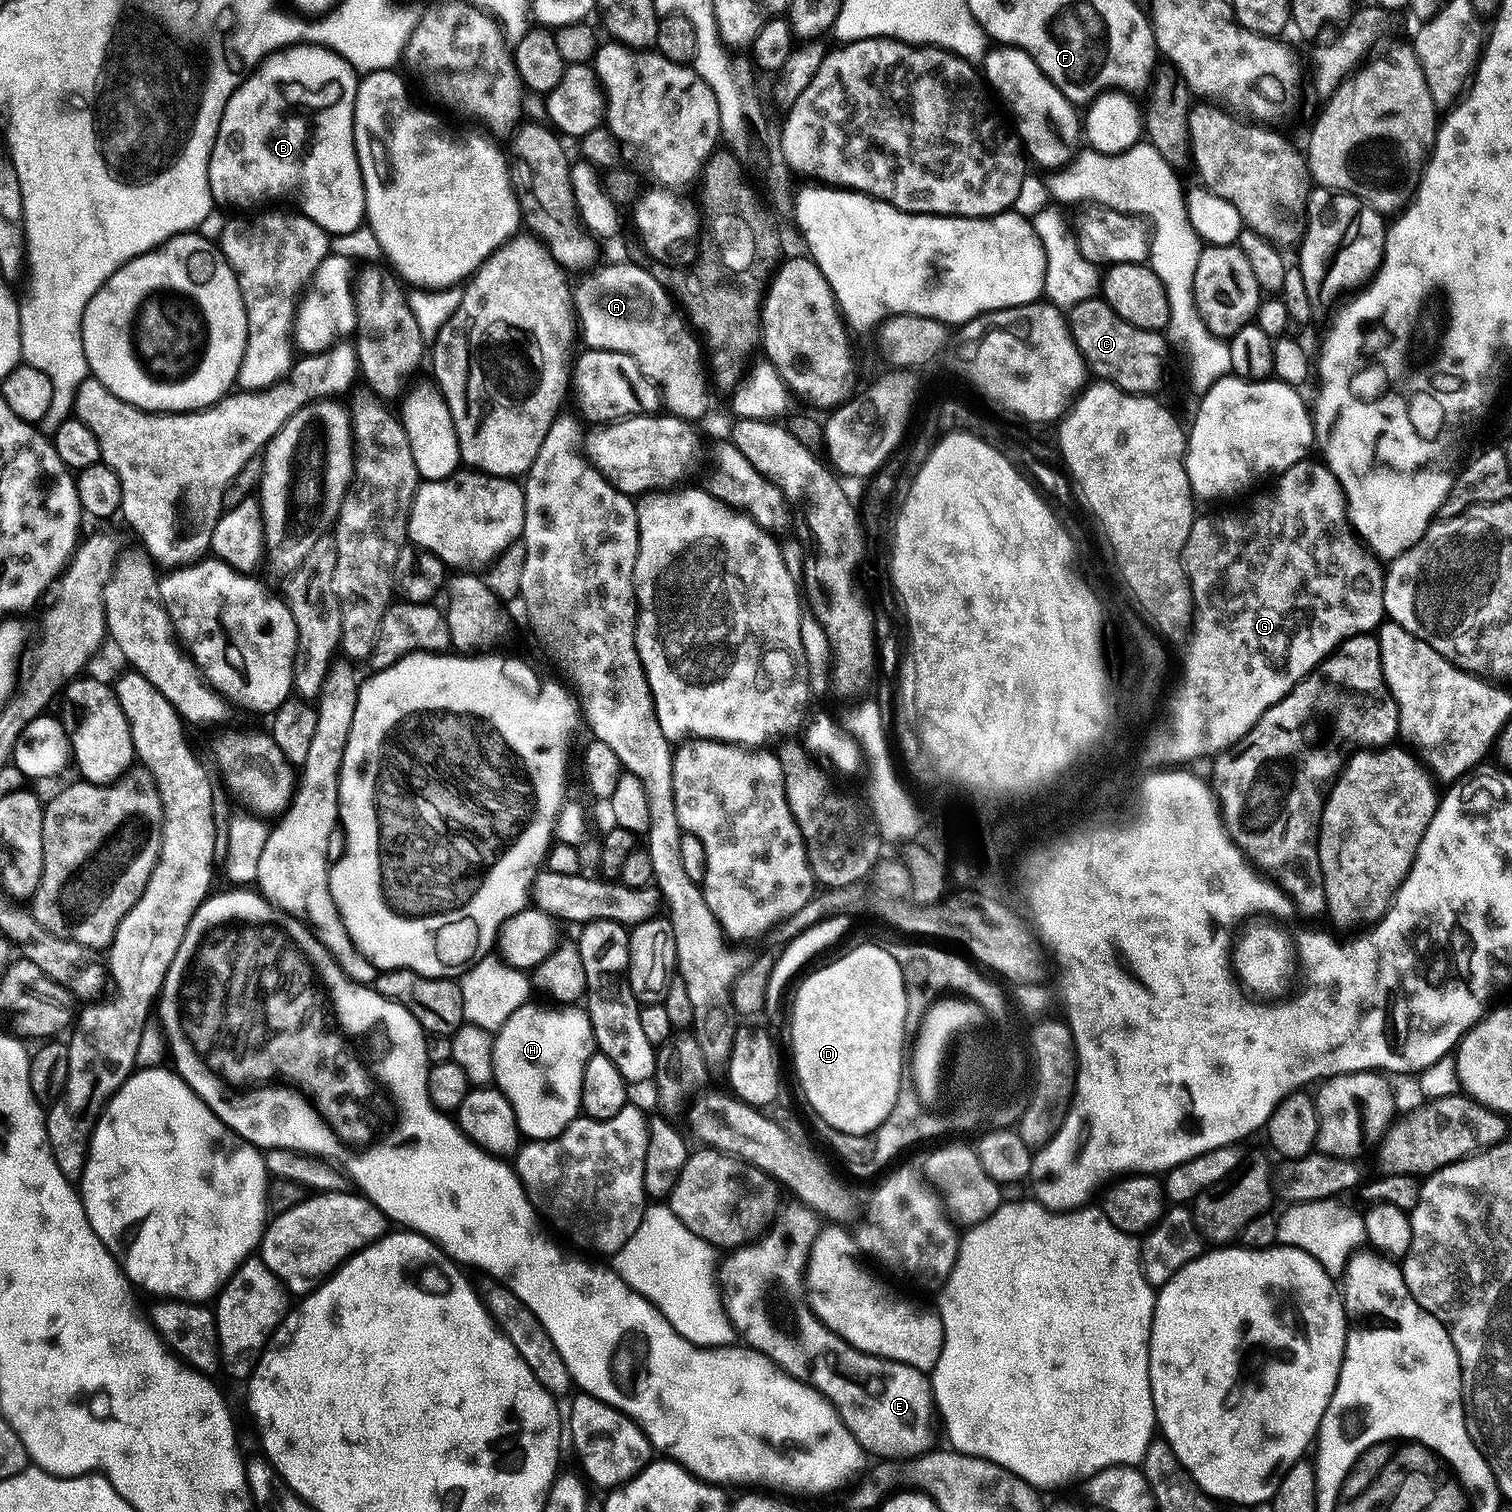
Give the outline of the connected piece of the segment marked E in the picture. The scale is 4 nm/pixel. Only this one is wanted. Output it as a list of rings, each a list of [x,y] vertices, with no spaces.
[[[791,1203],[777,1214],[772,1229],[770,1224],[759,1238],[731,1249],[721,1264],[719,1261],[718,1292],[722,1297],[728,1321],[735,1328],[737,1337],[747,1347],[760,1352],[786,1375],[793,1376],[803,1384],[811,1384],[817,1392],[821,1392],[835,1406],[836,1413],[840,1415],[850,1434],[854,1434],[865,1453],[888,1456],[891,1452],[901,1452],[910,1458],[919,1457],[934,1444],[934,1397],[929,1377],[908,1364],[899,1364],[897,1360],[884,1360],[880,1356],[859,1352],[854,1346],[847,1344],[838,1333],[831,1332],[812,1312],[808,1301],[806,1273],[808,1256],[811,1255],[814,1242],[822,1229],[822,1220],[816,1211],[807,1205]]]

